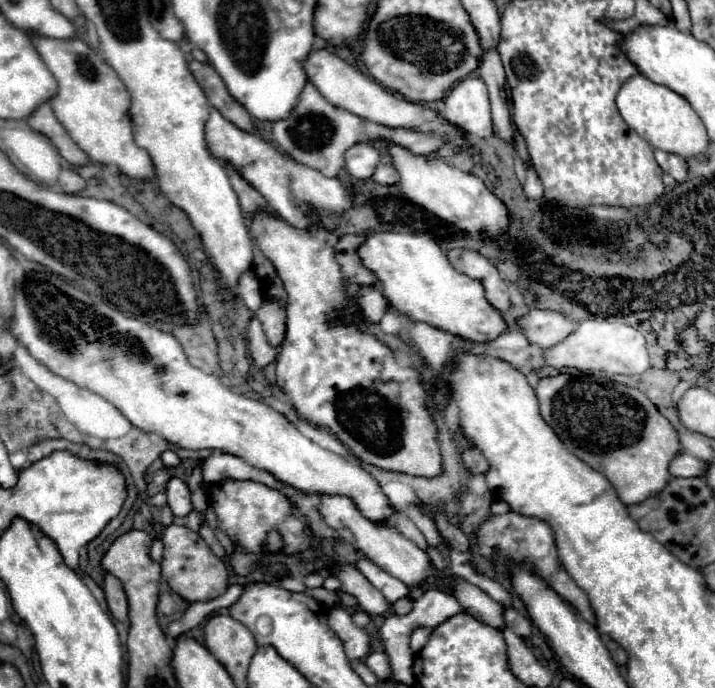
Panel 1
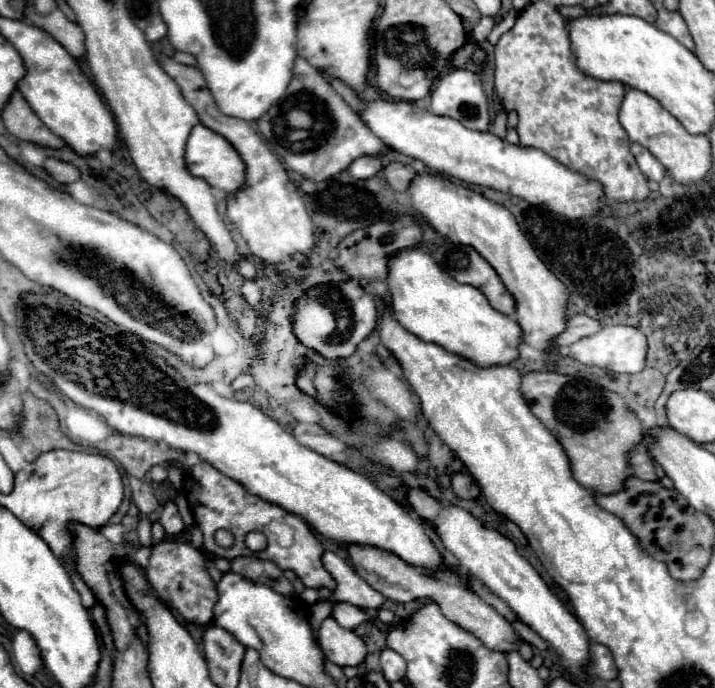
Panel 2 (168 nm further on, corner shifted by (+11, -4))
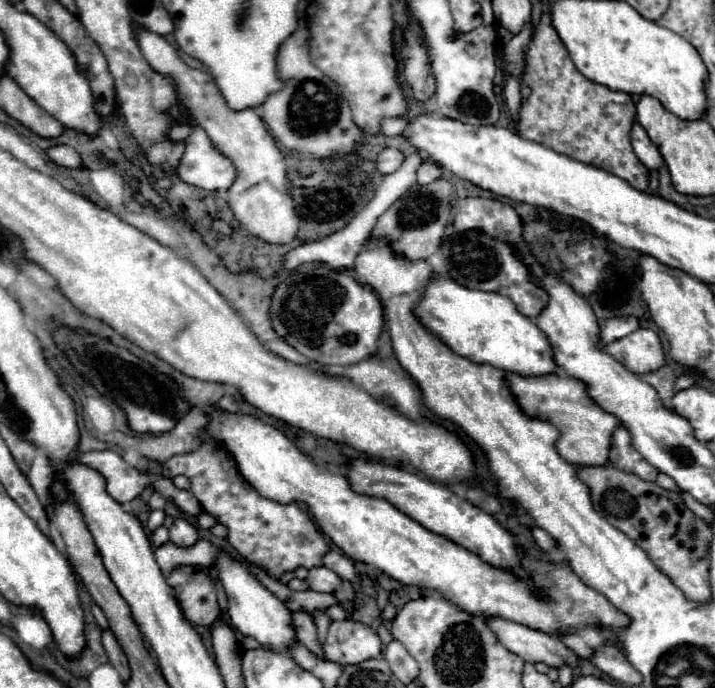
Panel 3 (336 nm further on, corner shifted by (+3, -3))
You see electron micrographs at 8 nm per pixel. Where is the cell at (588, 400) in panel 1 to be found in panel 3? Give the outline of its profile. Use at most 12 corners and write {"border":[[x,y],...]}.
{"border":[[506,375],[572,465],[606,465],[618,417],[572,377]]}

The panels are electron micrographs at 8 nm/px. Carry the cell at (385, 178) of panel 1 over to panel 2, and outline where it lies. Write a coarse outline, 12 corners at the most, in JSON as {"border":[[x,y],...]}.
{"border":[[392,162],[382,170],[392,190],[404,192],[416,172]]}

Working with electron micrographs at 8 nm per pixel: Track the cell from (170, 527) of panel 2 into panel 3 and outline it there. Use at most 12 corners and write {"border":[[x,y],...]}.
{"border":[[176,519],[170,541],[178,547],[192,547],[200,539],[186,521]]}

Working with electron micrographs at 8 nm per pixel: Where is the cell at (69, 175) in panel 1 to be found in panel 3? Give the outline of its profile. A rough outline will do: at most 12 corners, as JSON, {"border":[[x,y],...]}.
{"border":[[54,145],[48,159],[60,167],[82,167],[80,155],[70,145]]}

